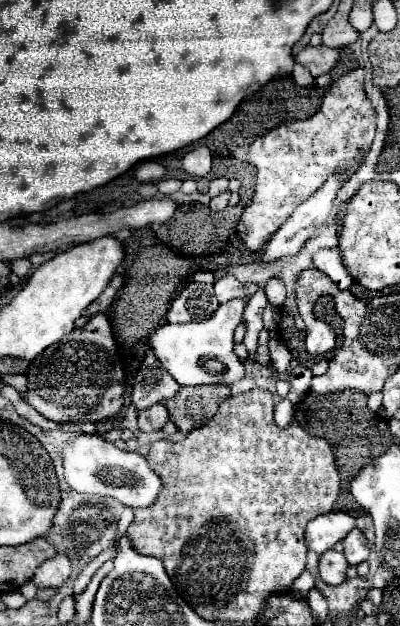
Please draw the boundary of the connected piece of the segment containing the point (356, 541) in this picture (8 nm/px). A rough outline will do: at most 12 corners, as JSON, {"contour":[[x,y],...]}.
{"contour":[[354,527],[344,537],[344,555],[350,565],[368,559],[364,533]]}

